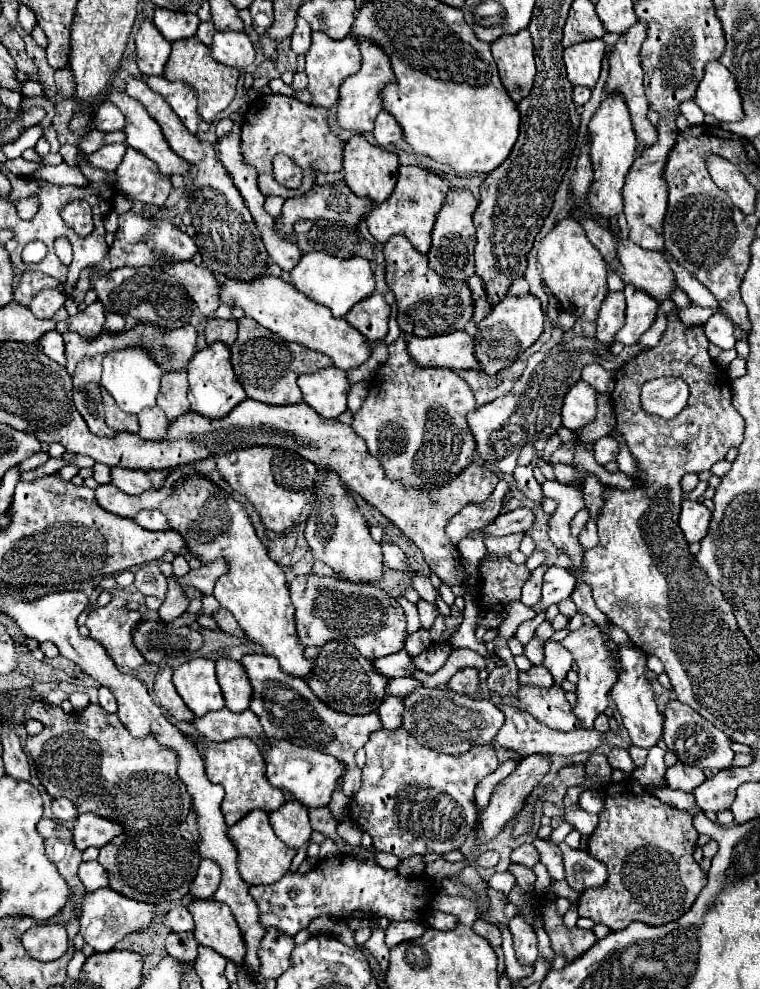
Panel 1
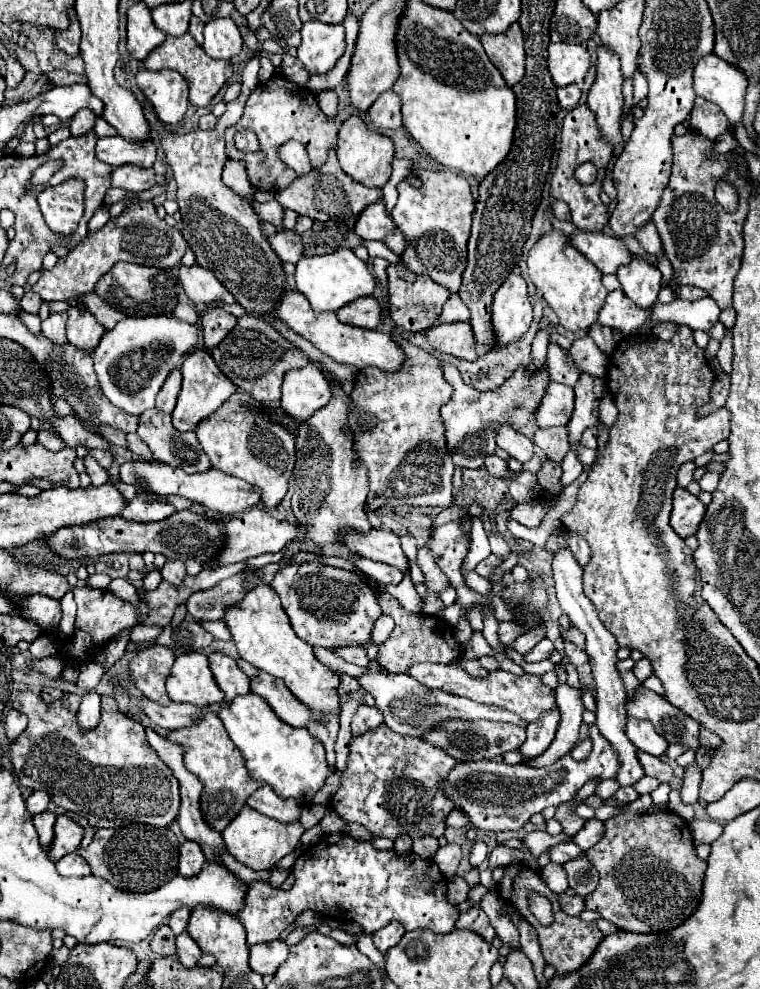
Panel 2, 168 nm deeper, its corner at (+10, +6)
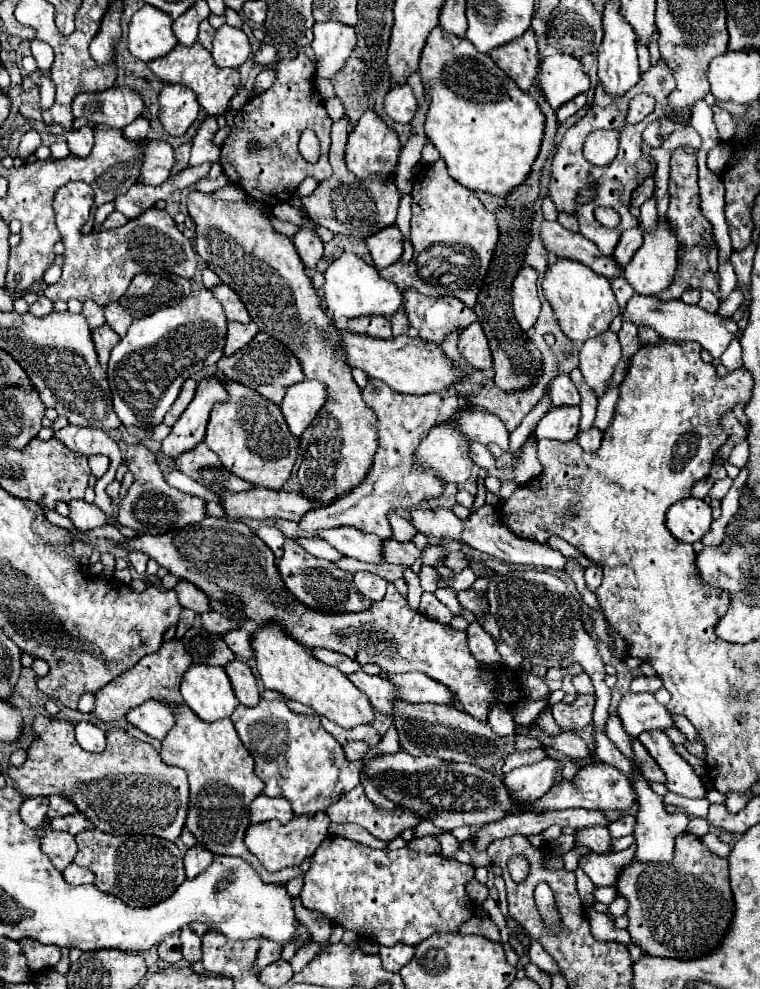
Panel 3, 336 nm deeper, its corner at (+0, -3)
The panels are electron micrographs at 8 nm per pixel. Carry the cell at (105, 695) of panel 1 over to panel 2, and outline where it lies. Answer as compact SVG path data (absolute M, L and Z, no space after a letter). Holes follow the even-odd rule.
M91 691L83 695L83 701L77 711L77 723L81 725L81 733L99 725L99 707L101 707L101 697L97 693Z

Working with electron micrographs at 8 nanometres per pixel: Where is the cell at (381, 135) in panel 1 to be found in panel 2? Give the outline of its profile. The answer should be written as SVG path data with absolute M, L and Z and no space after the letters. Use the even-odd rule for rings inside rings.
M393 91L381 93L377 101L369 107L369 117L375 129L385 131L385 129L397 129L403 125L401 121L401 99Z

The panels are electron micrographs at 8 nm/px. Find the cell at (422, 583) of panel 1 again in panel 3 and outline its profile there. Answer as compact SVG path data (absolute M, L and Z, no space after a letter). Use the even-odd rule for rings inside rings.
M357 528L327 530L327 532L319 532L319 536L327 540L333 548L337 548L343 556L351 556L355 560L371 562L371 564L385 562L383 540L379 540L379 536L359 532Z

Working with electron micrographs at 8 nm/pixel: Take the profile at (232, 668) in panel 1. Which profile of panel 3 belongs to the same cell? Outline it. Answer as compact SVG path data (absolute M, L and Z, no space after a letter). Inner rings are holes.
M233 660L225 666L225 672L233 684L233 692L237 700L243 706L255 706L259 704L259 690L257 690L257 680L251 672L251 668L239 660Z

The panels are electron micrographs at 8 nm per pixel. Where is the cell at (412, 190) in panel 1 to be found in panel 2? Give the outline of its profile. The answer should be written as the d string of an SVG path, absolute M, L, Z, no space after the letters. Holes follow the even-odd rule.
M377 201L377 203L365 207L365 211L359 215L359 219L355 223L355 233L363 241L385 243L397 255L401 255L407 247L407 243L403 239L403 233L397 229L393 219L385 213L383 201Z

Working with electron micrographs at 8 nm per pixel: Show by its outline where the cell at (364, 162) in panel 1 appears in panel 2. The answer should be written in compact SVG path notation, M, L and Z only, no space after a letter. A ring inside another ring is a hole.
M351 115L343 123L343 127L339 129L339 139L337 139L335 151L337 151L337 157L339 157L341 169L349 177L353 177L357 183L363 183L367 187L383 187L387 183L387 179L391 177L393 141L387 135L369 129L359 115Z

